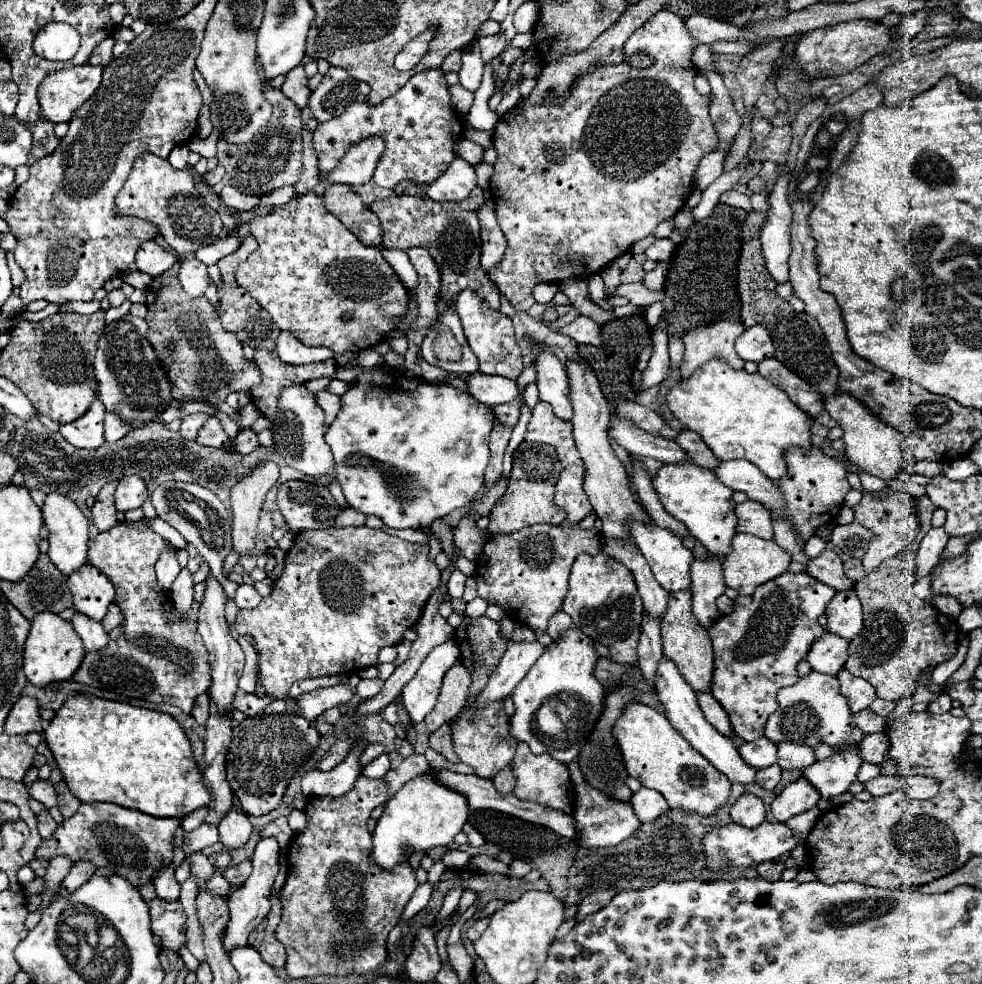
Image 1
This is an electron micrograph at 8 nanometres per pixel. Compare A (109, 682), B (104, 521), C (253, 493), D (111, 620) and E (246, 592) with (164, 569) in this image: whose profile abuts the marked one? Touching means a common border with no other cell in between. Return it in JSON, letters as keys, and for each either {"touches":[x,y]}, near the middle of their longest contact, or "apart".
{"A":{"touches":[155,570]},"B":"apart","C":"apart","D":"apart","E":"apart"}

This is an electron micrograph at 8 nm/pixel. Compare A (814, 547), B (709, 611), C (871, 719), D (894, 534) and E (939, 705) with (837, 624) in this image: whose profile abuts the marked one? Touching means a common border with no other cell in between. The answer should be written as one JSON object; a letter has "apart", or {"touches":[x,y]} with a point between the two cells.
{"A":"apart","B":"apart","C":"apart","D":"apart","E":"apart"}

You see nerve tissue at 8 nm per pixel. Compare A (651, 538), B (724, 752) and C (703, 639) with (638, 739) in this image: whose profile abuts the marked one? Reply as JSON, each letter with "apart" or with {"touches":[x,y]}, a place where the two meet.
{"A":"apart","B":{"touches":[697,750]},"C":"apart"}

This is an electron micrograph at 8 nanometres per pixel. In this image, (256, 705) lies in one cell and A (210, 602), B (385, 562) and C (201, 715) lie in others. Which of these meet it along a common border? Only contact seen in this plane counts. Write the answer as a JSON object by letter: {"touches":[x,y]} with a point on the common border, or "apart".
{"A":{"touches":[233,698]},"B":{"touches":[269,693]},"C":"apart"}

